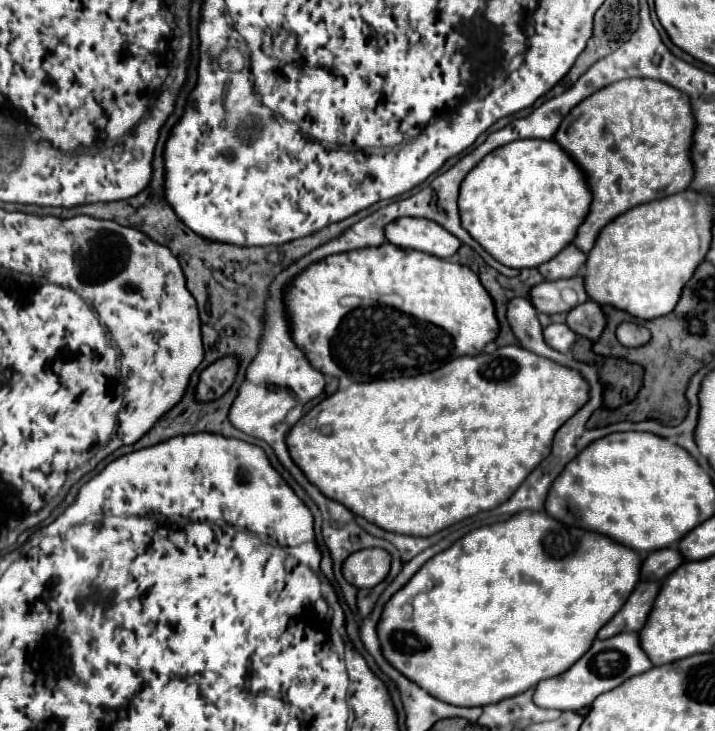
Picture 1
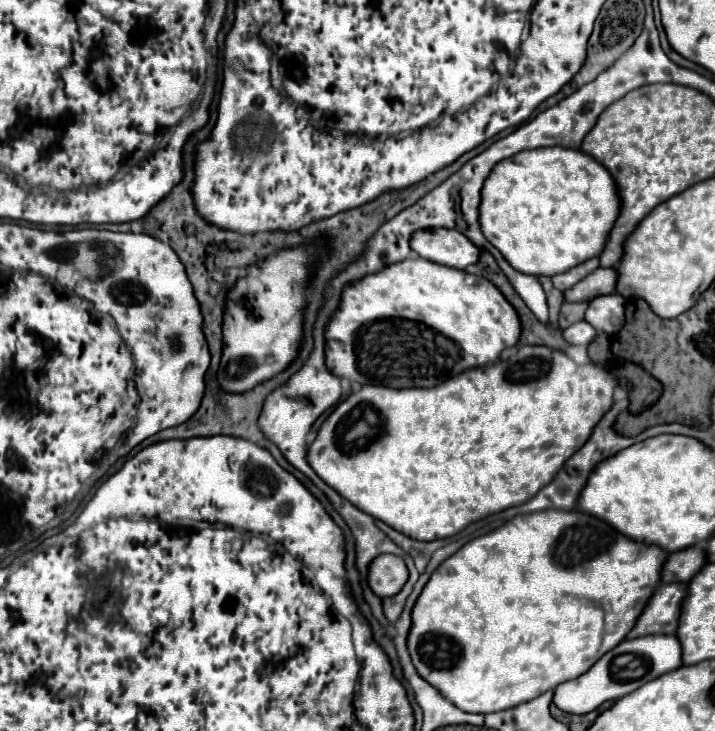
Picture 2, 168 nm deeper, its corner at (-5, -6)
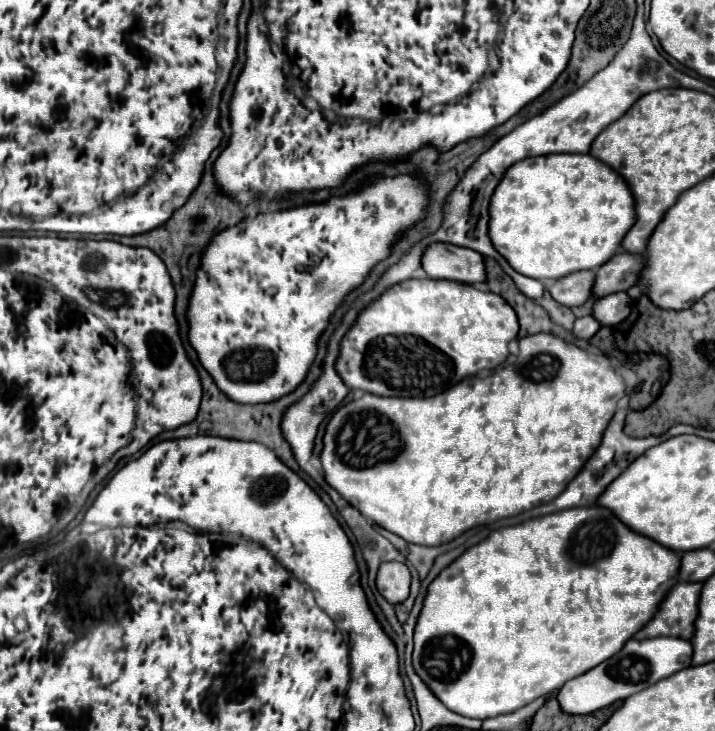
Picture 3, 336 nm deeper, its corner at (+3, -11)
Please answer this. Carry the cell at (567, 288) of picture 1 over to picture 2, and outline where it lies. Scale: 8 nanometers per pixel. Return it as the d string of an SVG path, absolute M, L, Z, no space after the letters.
M598 267L594 273L590 273L578 285L574 285L568 293L564 293L564 297L568 301L592 301L594 297L612 293L616 287L616 279L618 279L616 269Z

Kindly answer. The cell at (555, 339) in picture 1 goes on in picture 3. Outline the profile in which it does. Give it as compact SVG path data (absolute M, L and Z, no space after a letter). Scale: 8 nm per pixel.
M584 316L584 318L578 318L574 322L574 328L572 328L572 334L576 338L582 338L582 340L590 340L596 332L598 332L600 324L592 318L592 316Z

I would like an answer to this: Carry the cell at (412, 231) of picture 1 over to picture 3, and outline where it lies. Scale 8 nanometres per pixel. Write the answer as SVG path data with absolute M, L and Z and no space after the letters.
M434 242L424 250L422 268L430 278L454 280L464 284L484 282L484 260L470 248Z

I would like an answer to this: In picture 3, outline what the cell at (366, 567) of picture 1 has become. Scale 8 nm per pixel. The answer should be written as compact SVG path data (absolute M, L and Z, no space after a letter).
M400 562L380 564L378 576L376 576L376 588L390 604L404 602L408 598L408 592L410 592L410 572L408 572L408 568Z

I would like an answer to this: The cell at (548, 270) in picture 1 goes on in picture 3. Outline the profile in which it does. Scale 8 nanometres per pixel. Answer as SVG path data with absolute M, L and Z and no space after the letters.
M580 270L574 274L568 274L564 278L558 278L550 284L548 292L552 298L562 306L580 306L588 300L592 292L594 282L594 270Z

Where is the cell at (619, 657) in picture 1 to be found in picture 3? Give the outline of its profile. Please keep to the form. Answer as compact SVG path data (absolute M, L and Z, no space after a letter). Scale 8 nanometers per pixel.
M650 638L650 640L628 640L624 648L612 658L604 660L586 674L568 680L558 692L556 700L566 714L590 714L600 708L606 708L618 700L624 700L658 680L672 676L690 666L692 646L682 638Z

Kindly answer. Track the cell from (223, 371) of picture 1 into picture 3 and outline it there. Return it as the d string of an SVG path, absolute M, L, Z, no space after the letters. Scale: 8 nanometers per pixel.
M396 176L396 178L378 178L374 180L372 186L366 186L360 192L348 194L344 198L332 198L324 204L312 204L312 206L302 206L302 208L294 208L288 212L266 212L266 214L258 214L252 222L244 222L238 224L234 228L226 228L222 230L212 244L206 248L204 252L204 260L202 260L202 268L198 270L198 278L196 278L196 286L190 298L190 308L188 308L188 322L190 322L190 344L196 348L198 358L202 362L202 366L210 372L210 376L214 378L216 386L234 402L240 404L260 404L260 402L272 402L278 400L280 396L292 392L306 376L314 356L316 356L316 340L318 336L324 332L324 328L328 326L328 318L330 314L340 306L342 298L356 288L358 284L362 284L364 276L370 272L370 268L384 260L390 252L390 244L394 242L394 238L410 228L416 220L420 220L424 216L424 206L428 204L428 188L422 180L412 178L412 176Z

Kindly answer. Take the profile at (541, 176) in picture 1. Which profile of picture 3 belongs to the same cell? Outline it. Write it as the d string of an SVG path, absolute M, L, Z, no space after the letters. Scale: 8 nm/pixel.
M548 154L548 156L536 156L536 158L528 158L524 162L516 162L506 174L504 180L496 186L496 192L492 194L492 208L490 208L490 222L488 222L488 236L492 240L492 246L506 258L506 262L520 274L528 276L528 278L536 278L536 280L556 280L562 276L568 276L572 272L578 270L596 270L600 268L604 262L608 262L620 248L620 242L624 238L624 234L630 230L630 226L634 224L634 198L632 192L628 188L628 184L624 182L624 178L614 172L612 168L608 168L604 162L596 160L590 154Z

